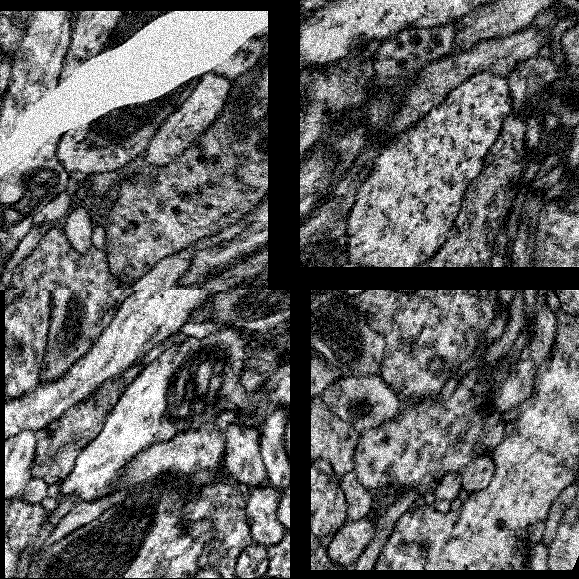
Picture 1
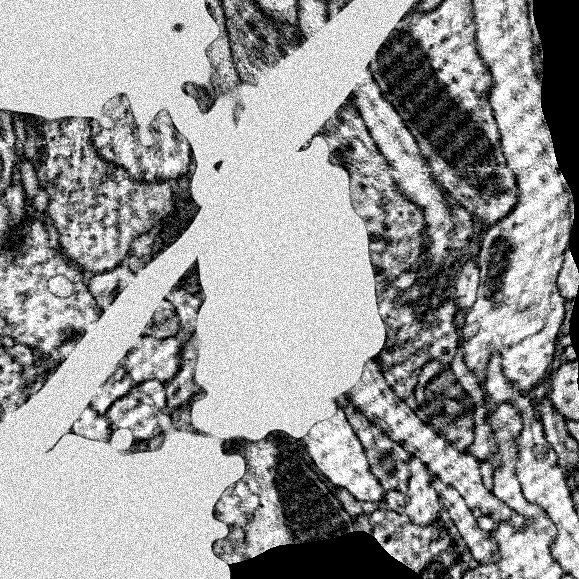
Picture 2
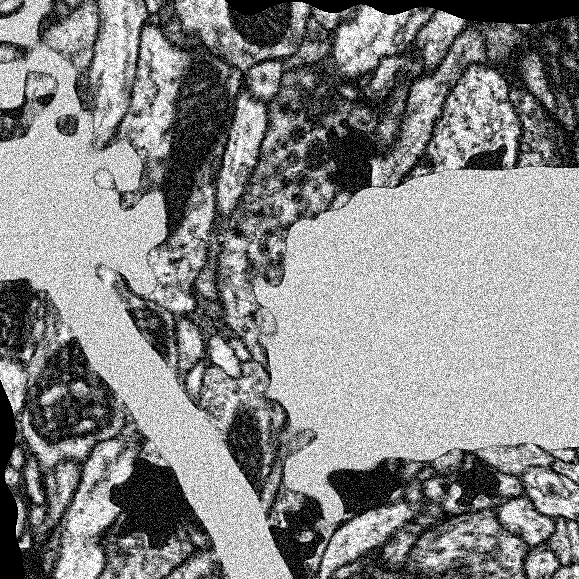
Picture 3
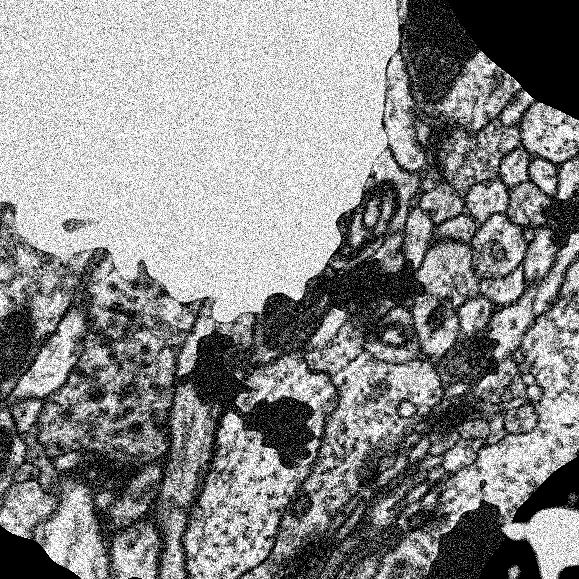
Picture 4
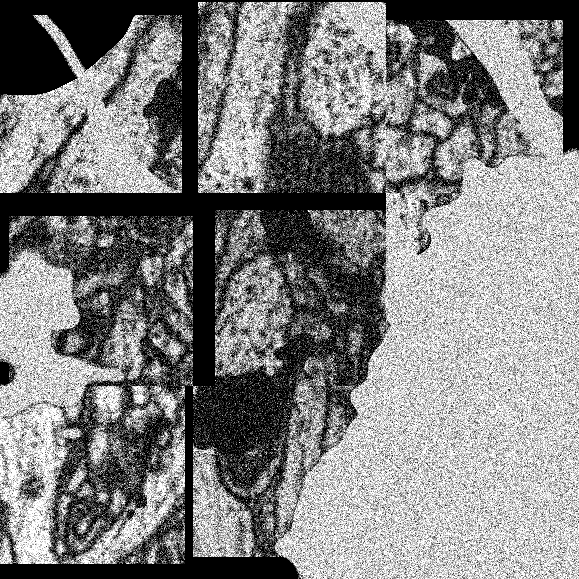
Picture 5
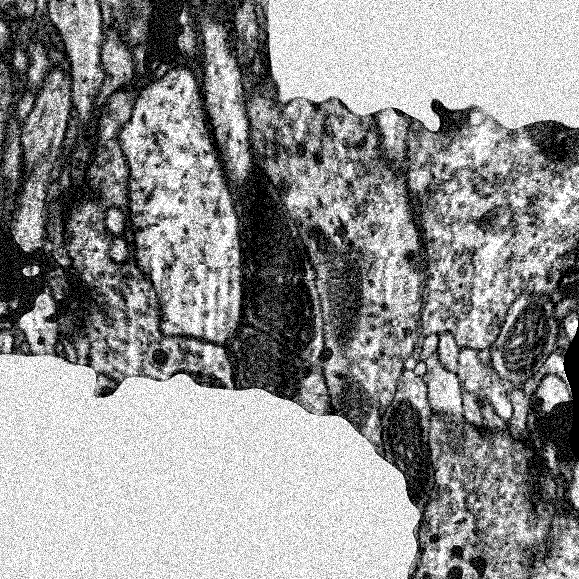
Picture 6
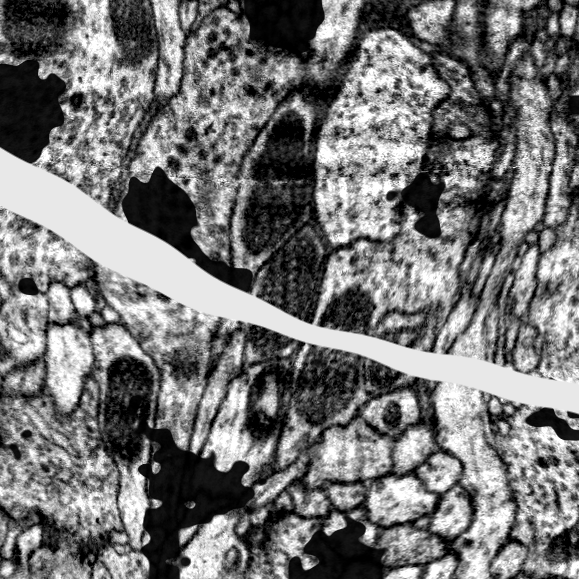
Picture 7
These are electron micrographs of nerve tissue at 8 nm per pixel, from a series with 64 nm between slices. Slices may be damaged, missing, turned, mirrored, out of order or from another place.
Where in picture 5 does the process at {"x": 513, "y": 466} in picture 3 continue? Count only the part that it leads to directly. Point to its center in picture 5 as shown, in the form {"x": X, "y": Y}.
{"x": 391, "y": 104}

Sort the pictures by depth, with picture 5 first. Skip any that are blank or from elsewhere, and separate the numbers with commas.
5, 2, 1, 3, 4, 7, 6

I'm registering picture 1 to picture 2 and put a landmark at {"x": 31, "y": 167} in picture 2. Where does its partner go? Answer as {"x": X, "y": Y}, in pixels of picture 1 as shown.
{"x": 505, "y": 302}

